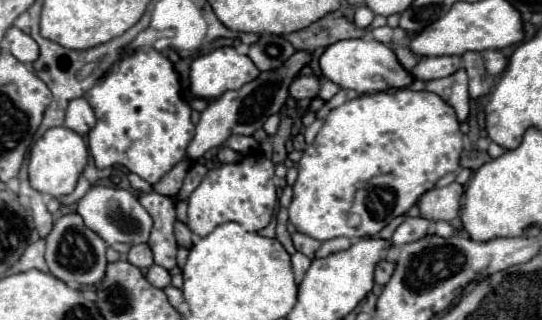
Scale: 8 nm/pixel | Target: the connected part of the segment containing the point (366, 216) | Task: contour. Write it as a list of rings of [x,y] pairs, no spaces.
[[[400,89],[392,95],[380,91],[348,101],[326,117],[314,143],[306,147],[298,163],[294,199],[288,207],[290,223],[296,231],[318,241],[334,237],[364,239],[378,235],[392,219],[406,215],[408,209],[436,185],[440,177],[458,171],[462,153],[462,133],[454,109],[430,91]]]

